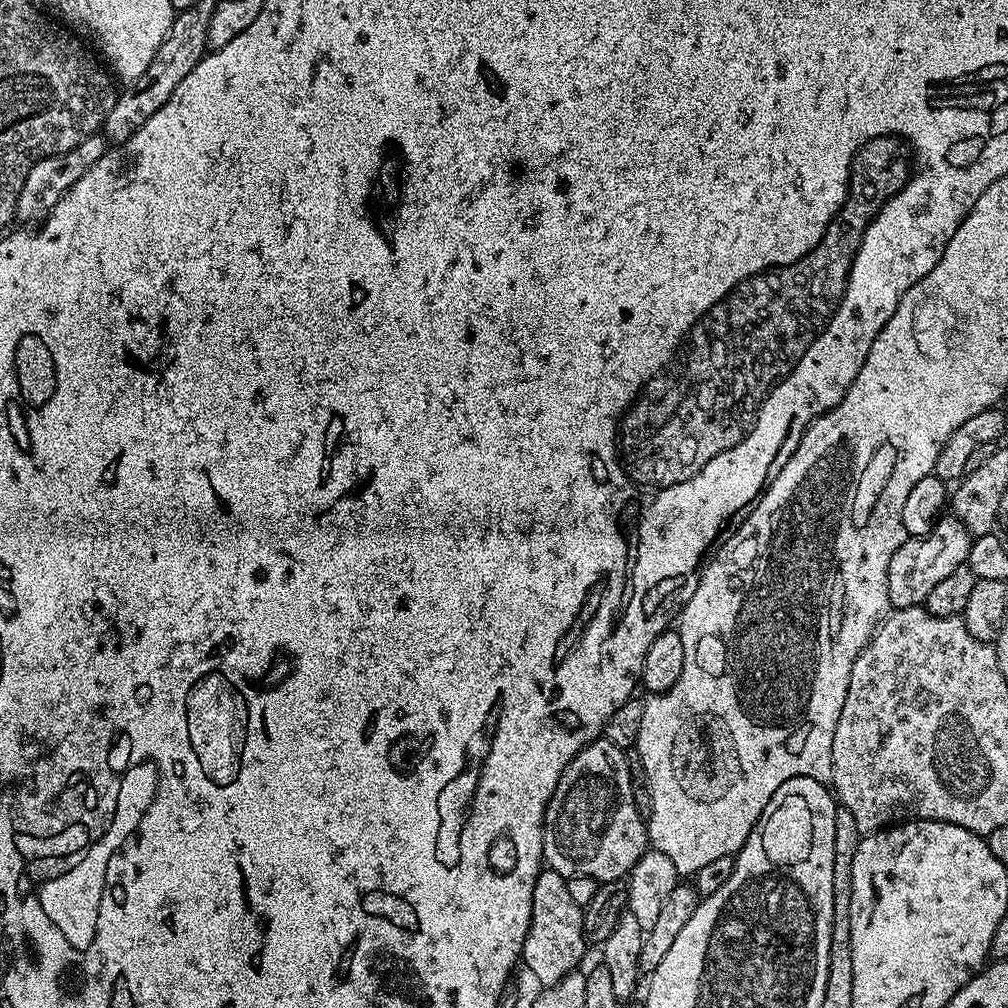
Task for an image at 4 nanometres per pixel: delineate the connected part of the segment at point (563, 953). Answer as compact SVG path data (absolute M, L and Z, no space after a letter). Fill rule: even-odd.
M542 870L534 882L534 898L532 899L532 921L526 934L522 953L523 967L532 971L537 985L547 986L566 978L566 974L577 971L581 967L580 959L584 956L586 941L584 938L583 907L574 902L568 889L565 876L551 870Z

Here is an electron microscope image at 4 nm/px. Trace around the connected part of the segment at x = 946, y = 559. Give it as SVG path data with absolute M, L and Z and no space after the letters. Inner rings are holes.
M952 514L936 521L925 536L914 536L904 541L888 567L888 602L893 609L918 608L927 601L930 590L938 586L953 570L965 567L973 537L963 521Z

